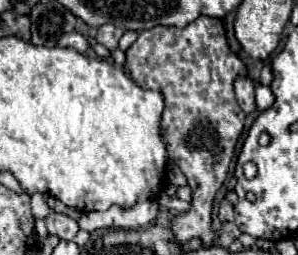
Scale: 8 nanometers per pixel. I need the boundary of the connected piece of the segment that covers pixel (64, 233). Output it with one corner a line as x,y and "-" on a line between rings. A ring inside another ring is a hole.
51,211
45,217
45,223
47,223
49,235
57,235
61,239
73,239
75,233
79,231
79,225
77,225
75,219
71,219
67,215
61,215
61,213
55,213
55,211

